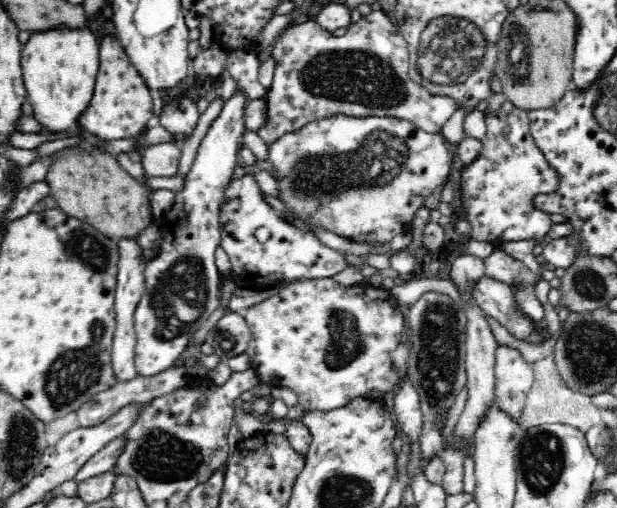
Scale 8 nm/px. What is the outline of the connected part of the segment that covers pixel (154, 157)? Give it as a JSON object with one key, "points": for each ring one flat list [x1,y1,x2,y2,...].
{"points":[[172,142,156,143,143,147,141,162,145,174,152,177,172,177,176,175,183,153,178,144]]}

